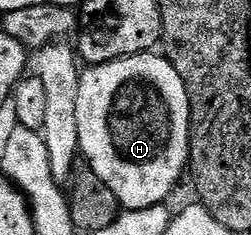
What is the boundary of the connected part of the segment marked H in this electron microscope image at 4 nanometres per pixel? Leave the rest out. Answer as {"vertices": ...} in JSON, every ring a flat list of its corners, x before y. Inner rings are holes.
{"vertices":[[158,52,138,53,132,57,113,59,109,63,84,68,79,74,79,90,77,91,77,131,79,132,79,147,82,156,94,173,106,183,109,191,113,191,113,195,117,195,120,206,124,210,148,209,154,205,164,204,168,200,167,196,174,191,175,184,188,172,191,159,191,100,181,75,177,75,171,62]]}

